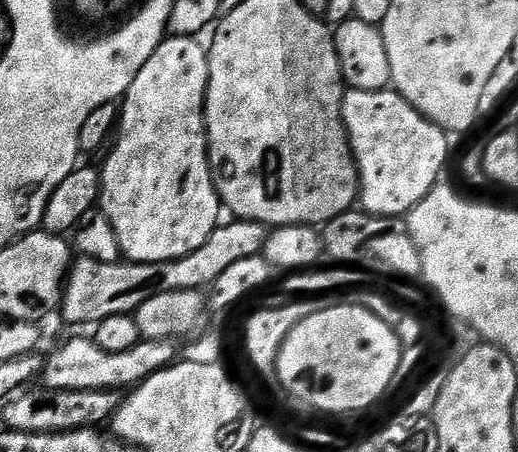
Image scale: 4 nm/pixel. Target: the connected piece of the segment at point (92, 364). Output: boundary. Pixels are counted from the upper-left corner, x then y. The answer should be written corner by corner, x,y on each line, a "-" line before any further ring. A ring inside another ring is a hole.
72,337
60,345
44,362
42,381
47,388
66,391
90,391
91,389
114,389
117,391
135,387
154,375
160,369
177,360
175,344
172,341
146,341
141,339
130,351
102,351
95,340
-
128,385
128,386
127,386
-
125,388
125,389
124,389

